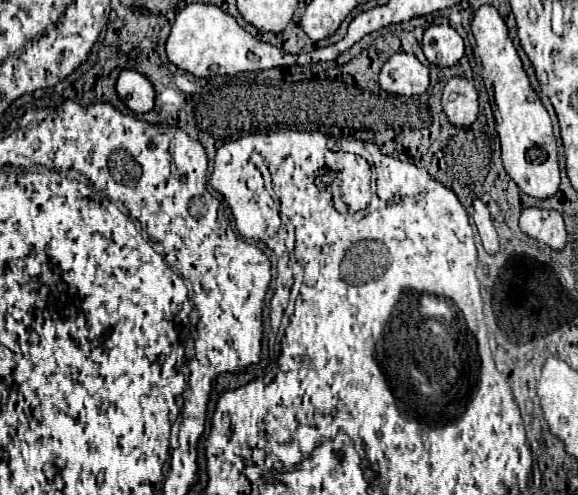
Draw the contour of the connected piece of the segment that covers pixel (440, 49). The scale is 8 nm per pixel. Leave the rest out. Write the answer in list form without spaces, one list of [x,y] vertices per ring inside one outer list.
[[[431,25],[421,46],[427,61],[437,67],[451,67],[463,57],[463,39],[451,25]]]

